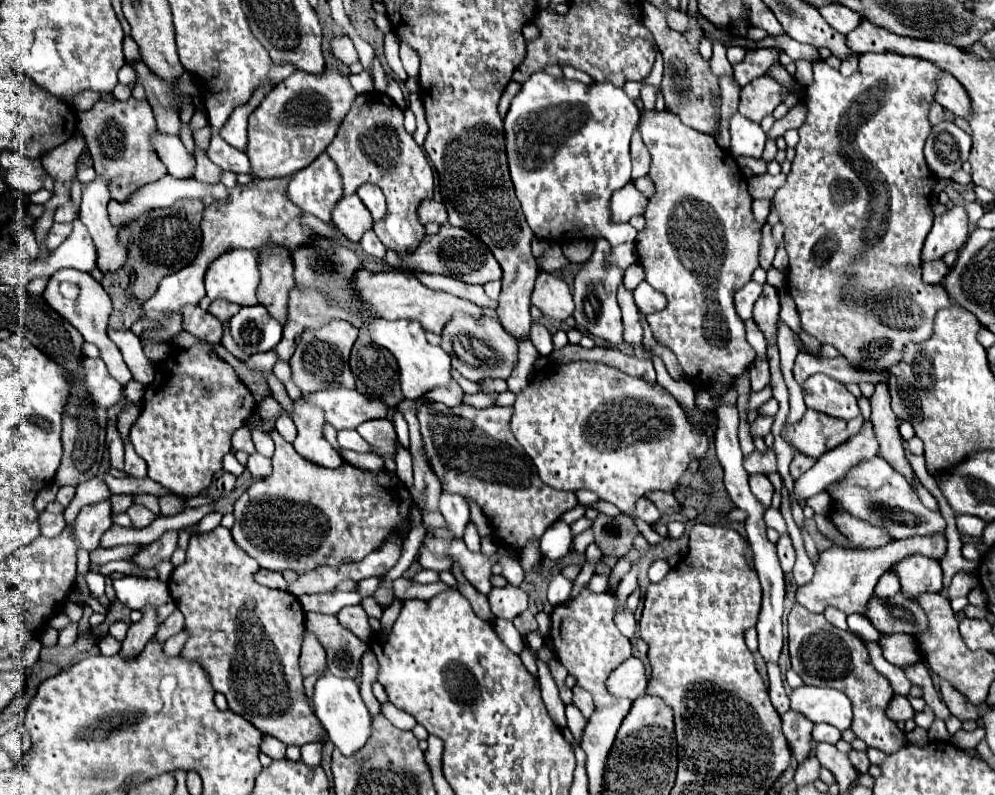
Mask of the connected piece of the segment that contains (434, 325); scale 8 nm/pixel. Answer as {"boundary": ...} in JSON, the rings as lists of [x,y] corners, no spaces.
{"boundary":[[[362,268],[362,270],[358,270],[358,290],[362,290],[362,298],[366,298],[366,302],[370,302],[370,306],[374,306],[374,310],[378,310],[378,314],[382,314],[384,318],[416,320],[422,324],[422,328],[426,332],[434,332],[434,334],[442,334],[444,326],[452,320],[452,316],[456,312],[464,312],[472,318],[484,316],[482,308],[478,308],[472,302],[462,300],[454,294],[448,294],[442,290],[432,290],[432,288],[424,286],[412,272],[388,270],[388,272],[372,274]]]}

